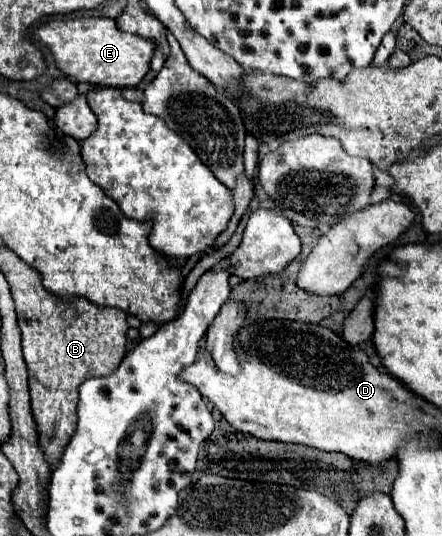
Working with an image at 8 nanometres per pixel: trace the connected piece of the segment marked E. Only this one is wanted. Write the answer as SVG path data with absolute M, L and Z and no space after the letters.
M69 18L51 20L37 28L35 38L49 46L59 70L75 78L75 82L87 82L93 86L131 88L137 86L149 72L155 44L141 36L119 30L113 18Z

